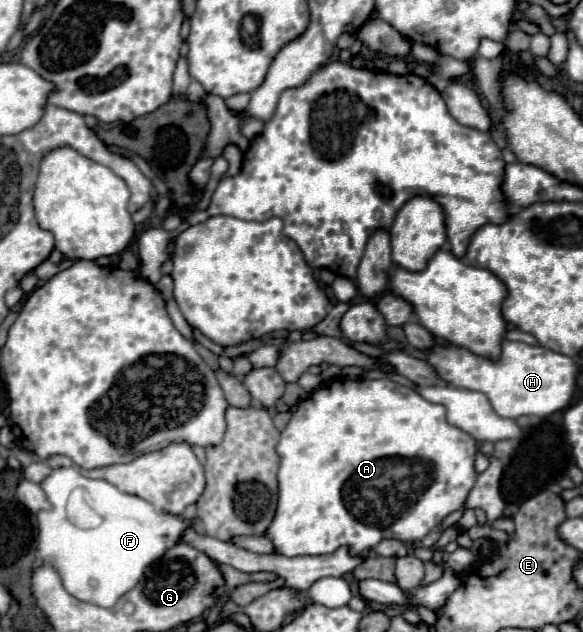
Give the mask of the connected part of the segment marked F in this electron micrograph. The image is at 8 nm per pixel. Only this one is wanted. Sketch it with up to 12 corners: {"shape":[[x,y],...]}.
{"shape":[[75,469],[43,483],[37,565],[113,607],[187,523]]}

